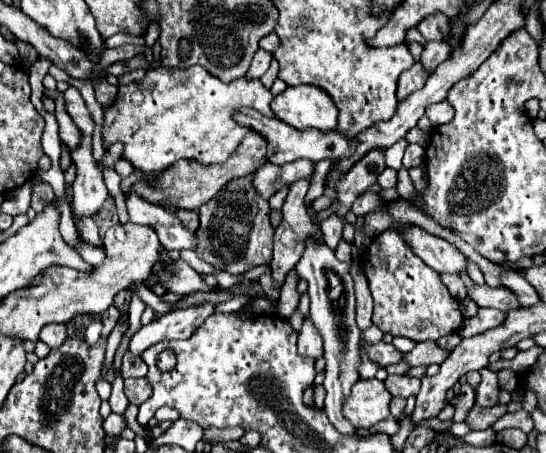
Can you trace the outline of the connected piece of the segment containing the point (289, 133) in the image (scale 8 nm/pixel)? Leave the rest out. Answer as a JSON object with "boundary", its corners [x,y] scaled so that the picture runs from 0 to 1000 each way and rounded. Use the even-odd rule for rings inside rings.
{"boundary":[[[454,236],[440,241],[429,254],[429,267],[443,280],[454,280],[454,285],[476,294],[487,307],[487,316],[491,316],[487,347],[502,364],[520,364],[520,360],[531,360],[531,355],[542,355],[542,351],[568,351],[571,360],[582,360],[590,351],[623,351],[630,342],[645,342],[645,325],[652,325],[652,311],[630,307],[630,298],[615,298],[615,289],[604,289],[604,294],[542,289],[538,280],[527,280],[524,272],[513,272],[509,263],[484,258],[469,241],[454,241]]]}

